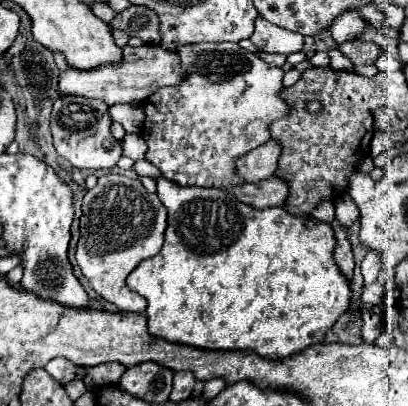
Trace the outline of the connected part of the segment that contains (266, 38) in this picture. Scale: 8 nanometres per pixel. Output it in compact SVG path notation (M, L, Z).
M256 19L256 29L250 41L256 45L256 49L266 53L282 53L290 55L296 51L302 51L304 37L300 33L290 33L278 25L272 25L264 19Z

